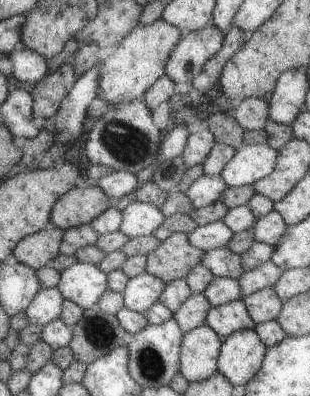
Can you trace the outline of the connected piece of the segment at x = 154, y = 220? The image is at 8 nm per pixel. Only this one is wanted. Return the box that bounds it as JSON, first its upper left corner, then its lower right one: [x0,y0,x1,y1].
[117,201,165,238]

